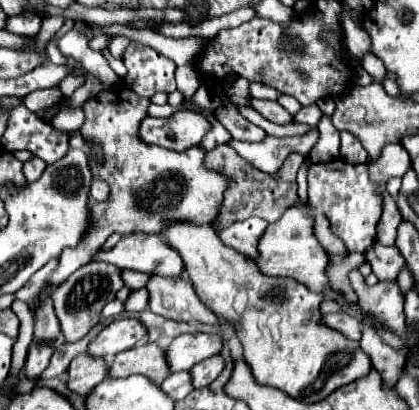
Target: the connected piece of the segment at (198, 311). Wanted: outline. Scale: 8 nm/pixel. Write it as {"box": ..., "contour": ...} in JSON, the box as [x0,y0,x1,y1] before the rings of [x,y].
{"box":[149,277,217,323],"contour":[[[149,277],[149,309],[173,321],[199,321],[217,323],[213,311],[209,311],[197,297],[191,281],[171,277]]]}

